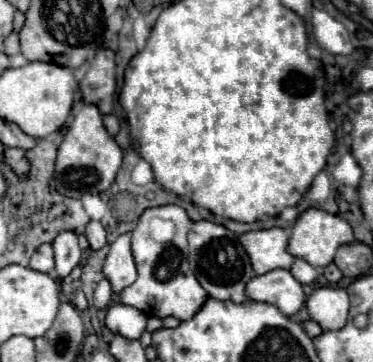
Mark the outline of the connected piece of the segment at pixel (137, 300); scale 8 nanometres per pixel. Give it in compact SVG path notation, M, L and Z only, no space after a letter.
M178 205L146 209L132 235L132 255L138 267L138 279L120 293L120 303L140 309L148 317L176 317L188 321L206 301L208 293L188 267L188 229L190 217Z

